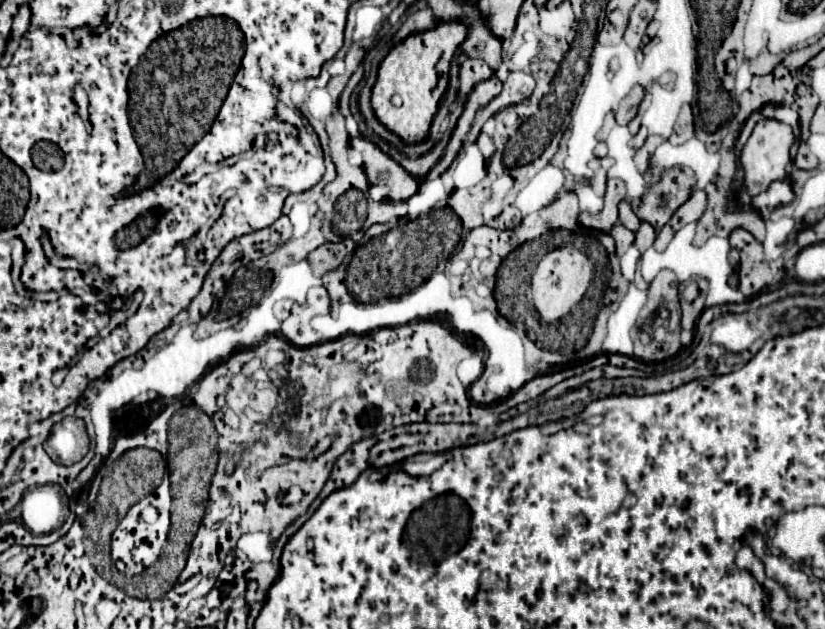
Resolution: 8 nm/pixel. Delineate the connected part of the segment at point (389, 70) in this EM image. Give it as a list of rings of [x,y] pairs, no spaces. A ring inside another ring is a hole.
[[[437,23],[431,31],[399,43],[399,47],[393,47],[383,59],[371,103],[377,119],[405,143],[421,143],[427,139],[433,115],[449,85],[449,63],[465,35],[467,27],[463,27],[463,23]]]

